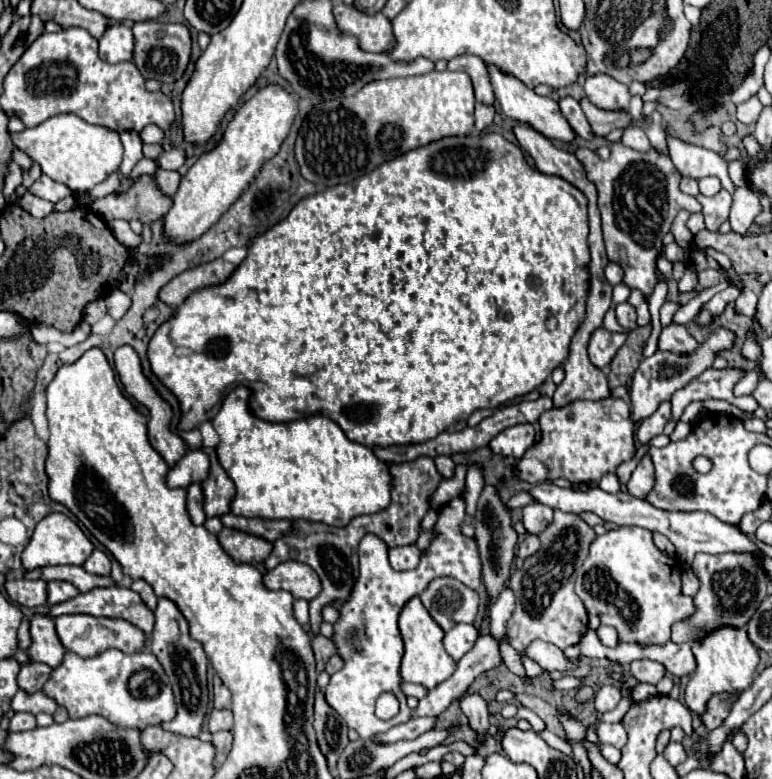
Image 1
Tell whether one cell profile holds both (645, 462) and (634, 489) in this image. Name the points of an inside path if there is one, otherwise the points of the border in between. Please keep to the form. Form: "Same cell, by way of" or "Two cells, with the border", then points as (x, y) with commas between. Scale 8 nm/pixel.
Same cell, by way of (645, 473)

